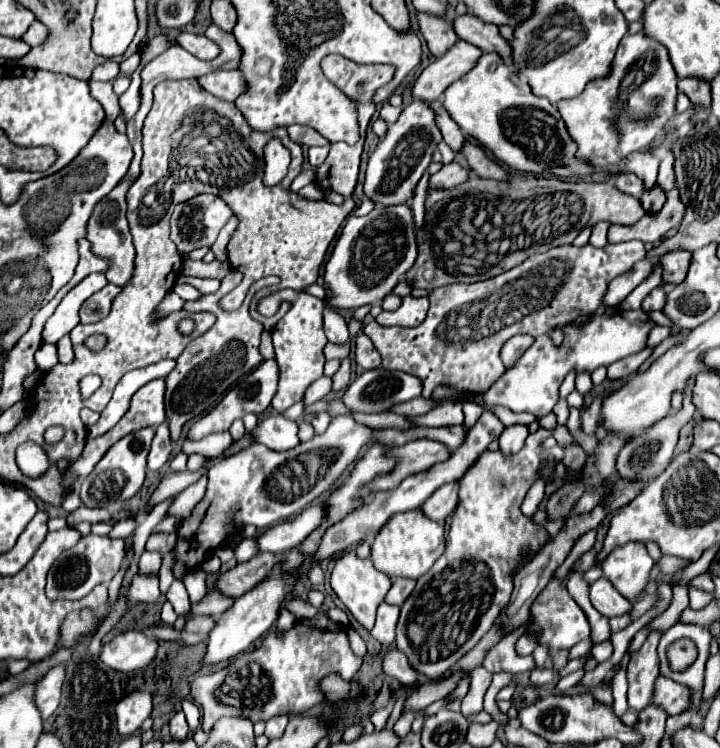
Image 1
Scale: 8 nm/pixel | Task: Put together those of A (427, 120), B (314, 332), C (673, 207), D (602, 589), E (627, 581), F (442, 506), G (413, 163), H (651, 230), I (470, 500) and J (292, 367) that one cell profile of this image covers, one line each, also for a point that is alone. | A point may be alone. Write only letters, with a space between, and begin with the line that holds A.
A G
B J
C H
D
E
F
I

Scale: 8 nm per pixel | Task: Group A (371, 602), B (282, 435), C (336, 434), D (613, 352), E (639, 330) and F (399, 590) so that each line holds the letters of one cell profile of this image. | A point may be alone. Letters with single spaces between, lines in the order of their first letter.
A
B
C
D E
F

